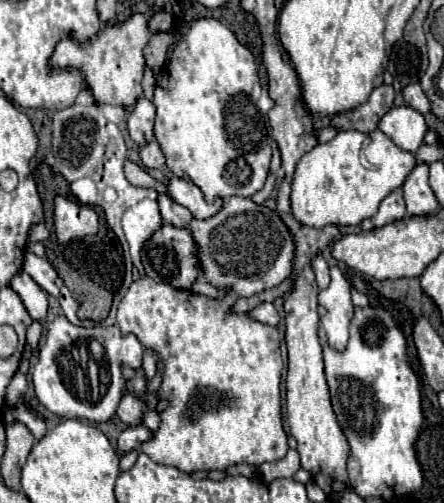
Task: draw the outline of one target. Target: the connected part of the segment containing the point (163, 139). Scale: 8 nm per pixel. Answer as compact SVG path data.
M202 18L190 26L190 30L174 46L170 62L158 78L152 102L156 106L154 136L166 156L166 166L178 178L194 182L208 202L214 198L252 196L262 190L272 158L272 148L268 144L268 112L274 102L260 86L252 52L242 46L224 24L212 18Z

